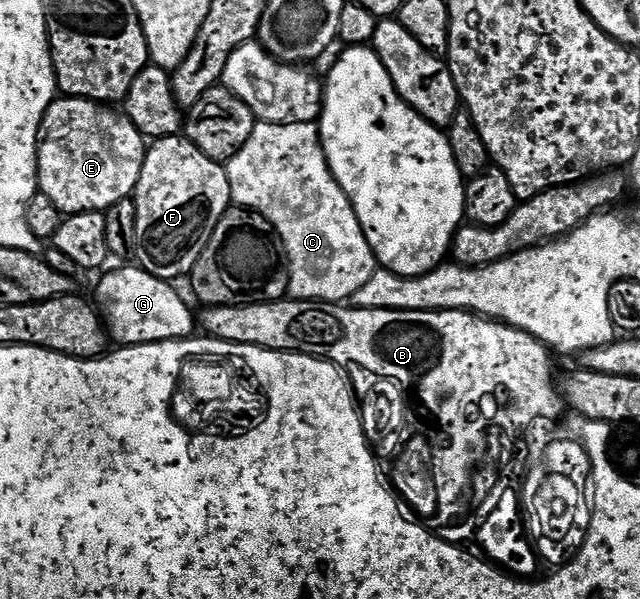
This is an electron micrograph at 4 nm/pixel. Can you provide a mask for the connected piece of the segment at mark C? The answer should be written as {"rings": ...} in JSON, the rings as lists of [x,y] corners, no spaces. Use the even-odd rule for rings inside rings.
{"rings":[[[256,123],[253,134],[249,138],[249,142],[245,142],[245,146],[241,146],[241,150],[237,150],[237,154],[231,160],[226,161],[227,177],[229,178],[229,186],[231,187],[232,201],[238,207],[250,208],[253,212],[259,212],[270,222],[272,228],[277,230],[277,234],[283,243],[283,250],[287,254],[287,261],[291,267],[291,277],[289,278],[288,293],[297,300],[326,300],[328,302],[347,302],[350,301],[353,294],[357,294],[357,290],[361,290],[361,286],[365,286],[365,282],[369,282],[369,278],[373,278],[373,274],[377,271],[377,261],[373,250],[369,246],[369,242],[365,238],[365,234],[361,230],[361,222],[357,222],[357,214],[353,210],[353,206],[349,202],[349,198],[345,194],[345,190],[341,190],[341,186],[337,182],[337,178],[333,176],[329,170],[329,162],[325,158],[325,150],[323,143],[319,137],[318,123],[313,124],[264,124]]]}

